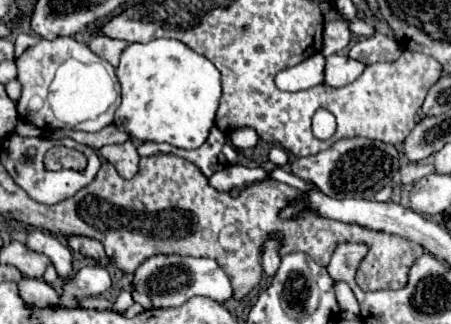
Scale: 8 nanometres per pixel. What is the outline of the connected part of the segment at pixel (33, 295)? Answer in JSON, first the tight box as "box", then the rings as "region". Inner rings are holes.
{"box":[18,278,58,308],"region":[[[22,278],[18,282],[20,298],[30,308],[52,308],[58,304],[58,292],[52,286],[46,286],[44,280],[38,278]]]}

